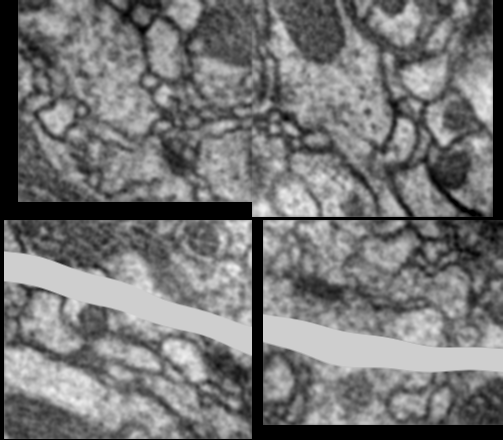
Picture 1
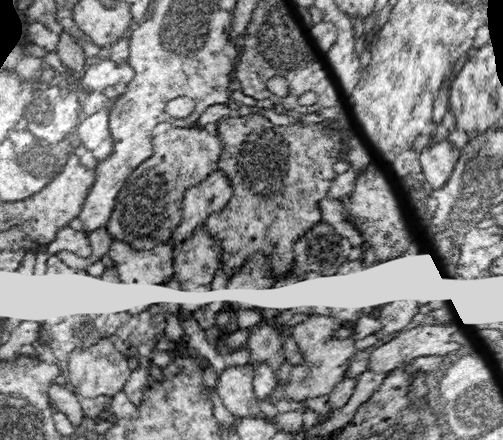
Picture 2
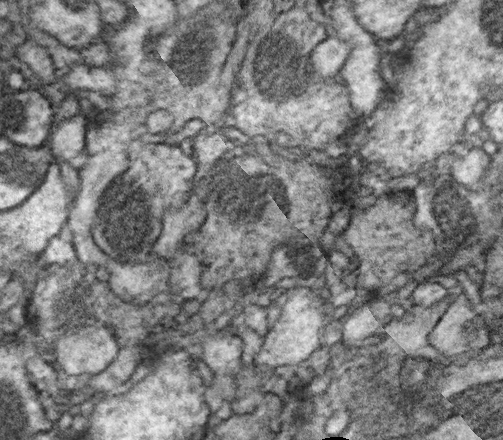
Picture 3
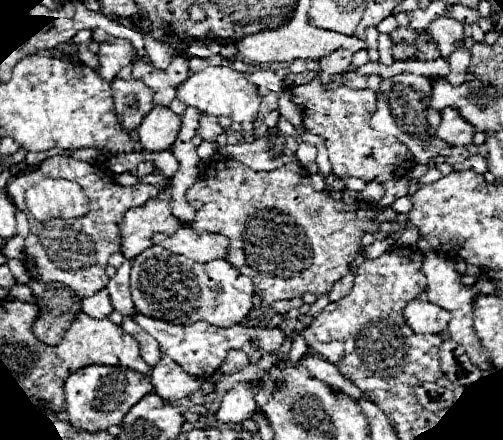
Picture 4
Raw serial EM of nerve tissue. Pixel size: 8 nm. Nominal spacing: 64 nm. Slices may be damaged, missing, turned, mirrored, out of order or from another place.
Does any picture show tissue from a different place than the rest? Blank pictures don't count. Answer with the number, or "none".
none

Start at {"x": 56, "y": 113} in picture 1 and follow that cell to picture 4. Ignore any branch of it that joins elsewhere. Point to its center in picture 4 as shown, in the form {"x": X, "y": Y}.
{"x": 454, "y": 130}

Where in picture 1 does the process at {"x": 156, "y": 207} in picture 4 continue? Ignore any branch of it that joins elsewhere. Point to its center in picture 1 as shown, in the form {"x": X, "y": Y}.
{"x": 388, "y": 255}

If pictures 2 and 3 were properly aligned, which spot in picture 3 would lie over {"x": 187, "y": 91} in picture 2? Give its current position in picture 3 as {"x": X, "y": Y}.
{"x": 167, "y": 104}

